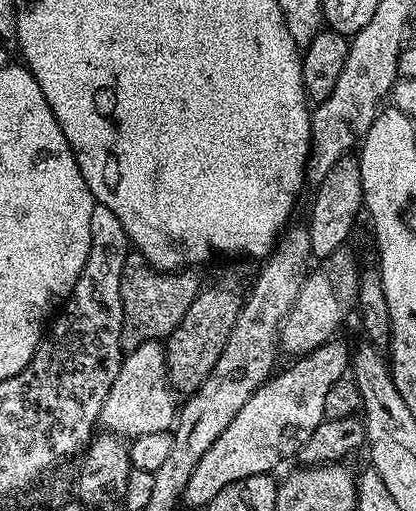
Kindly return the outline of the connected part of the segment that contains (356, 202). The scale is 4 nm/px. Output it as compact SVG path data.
M353 155L341 157L339 163L335 163L335 167L331 167L331 171L327 171L323 183L316 185L314 193L317 194L313 197L313 206L309 209L309 222L307 222L309 252L314 258L324 259L330 257L331 254L337 252L338 249L346 244L345 240L348 239L349 231L352 229L353 224L356 223L357 216L362 216L365 200L363 199L360 160Z

